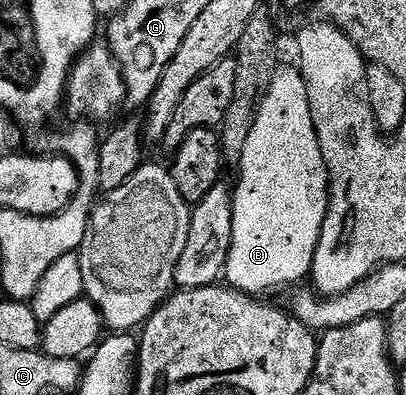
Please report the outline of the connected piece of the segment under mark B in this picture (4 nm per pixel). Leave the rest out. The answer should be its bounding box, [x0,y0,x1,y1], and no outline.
[224,68,330,295]

